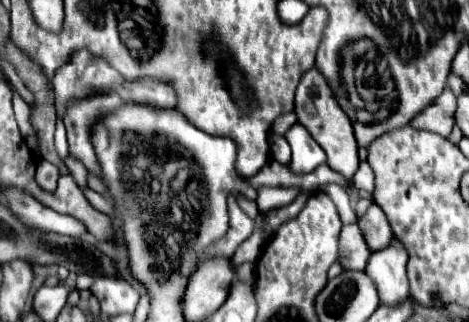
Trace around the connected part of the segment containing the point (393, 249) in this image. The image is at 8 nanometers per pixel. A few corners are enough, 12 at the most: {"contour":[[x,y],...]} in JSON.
{"contour":[[399,240],[369,256],[365,274],[385,306],[409,300]]}

